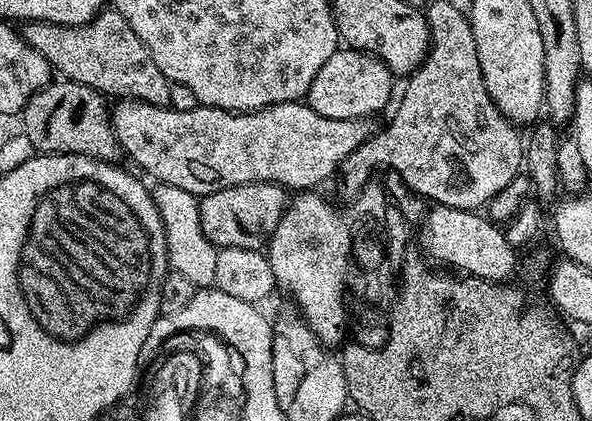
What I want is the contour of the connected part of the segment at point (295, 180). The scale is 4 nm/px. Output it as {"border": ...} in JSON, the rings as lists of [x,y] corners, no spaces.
{"border":[[[118,99],[115,104],[110,112],[110,123],[119,148],[135,163],[133,166],[143,167],[151,175],[151,180],[188,189],[188,193],[195,197],[245,183],[279,183],[287,189],[317,188],[317,183],[324,182],[333,171],[335,174],[344,157],[367,142],[376,130],[373,118],[324,117],[313,111],[306,101],[272,103],[255,111],[225,111],[201,105],[196,109],[177,111],[169,105],[157,107],[139,99]]]}

